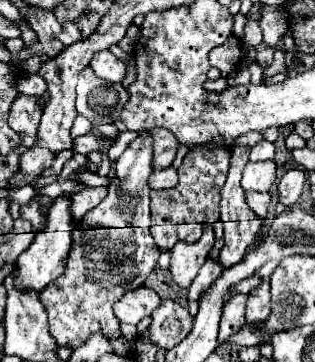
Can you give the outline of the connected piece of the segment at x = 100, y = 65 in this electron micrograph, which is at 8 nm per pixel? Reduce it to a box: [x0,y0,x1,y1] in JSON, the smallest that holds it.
[90,51,126,83]

